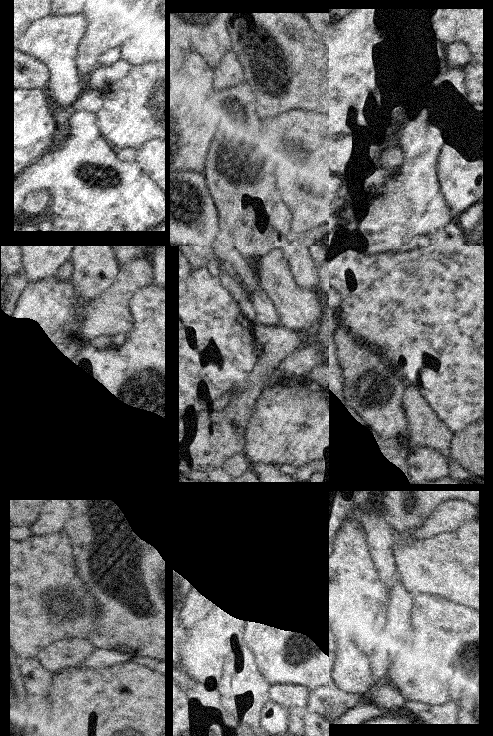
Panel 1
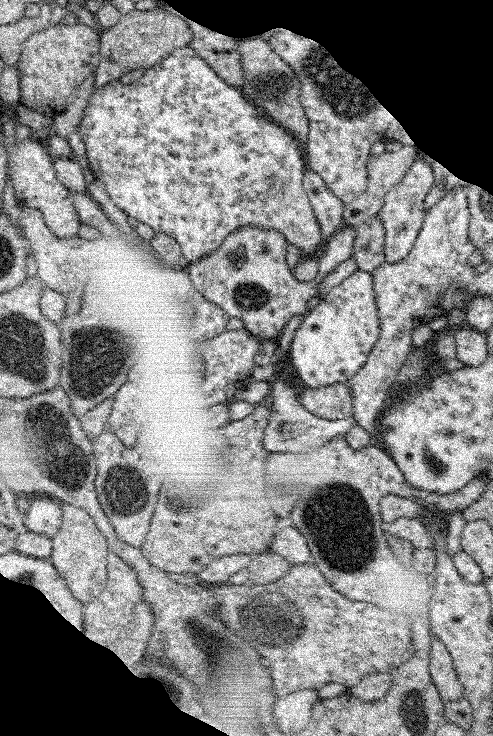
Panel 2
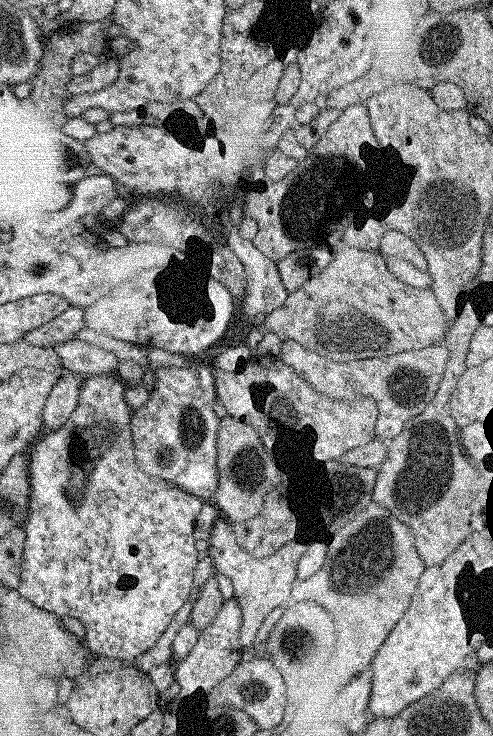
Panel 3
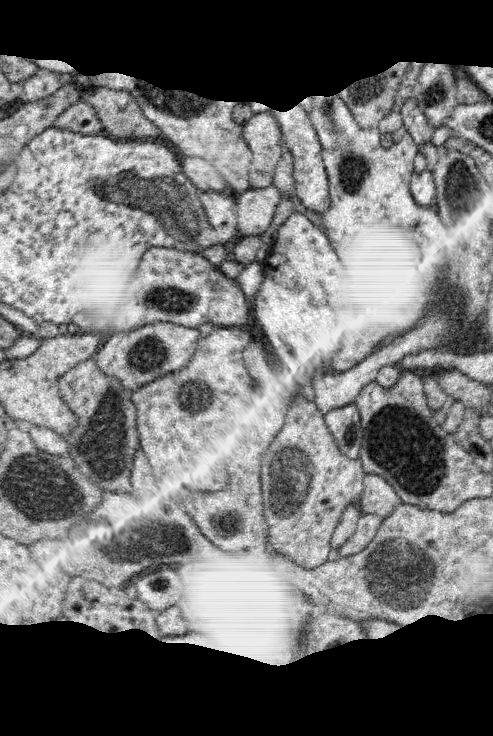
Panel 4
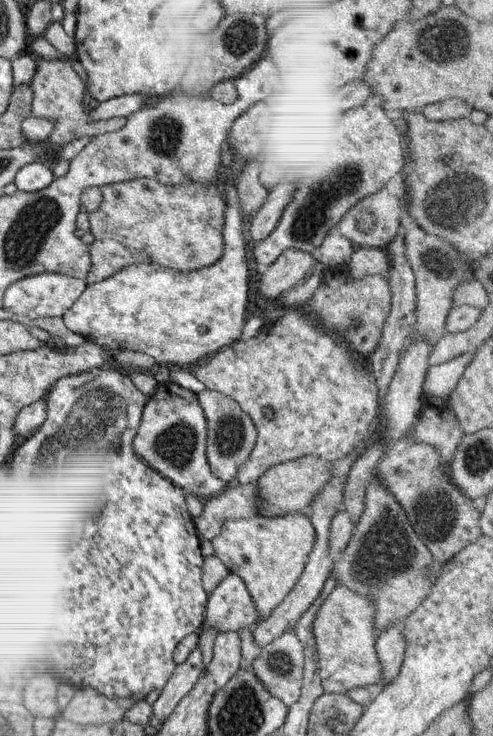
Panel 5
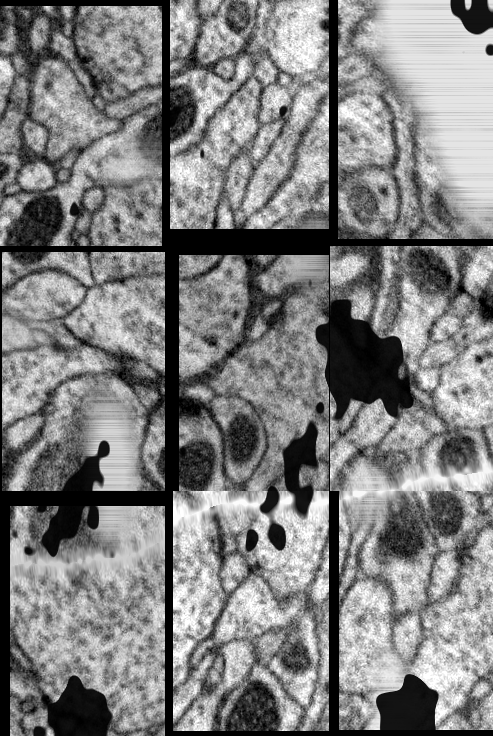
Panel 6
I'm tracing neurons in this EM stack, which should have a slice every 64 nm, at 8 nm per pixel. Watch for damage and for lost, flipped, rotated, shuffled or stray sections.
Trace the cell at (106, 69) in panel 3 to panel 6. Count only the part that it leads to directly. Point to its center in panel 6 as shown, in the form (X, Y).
(58, 102)

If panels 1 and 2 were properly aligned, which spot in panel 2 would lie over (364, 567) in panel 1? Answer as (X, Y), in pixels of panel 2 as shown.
(457, 636)

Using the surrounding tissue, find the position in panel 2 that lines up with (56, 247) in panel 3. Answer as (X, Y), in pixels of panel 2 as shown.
(445, 291)

